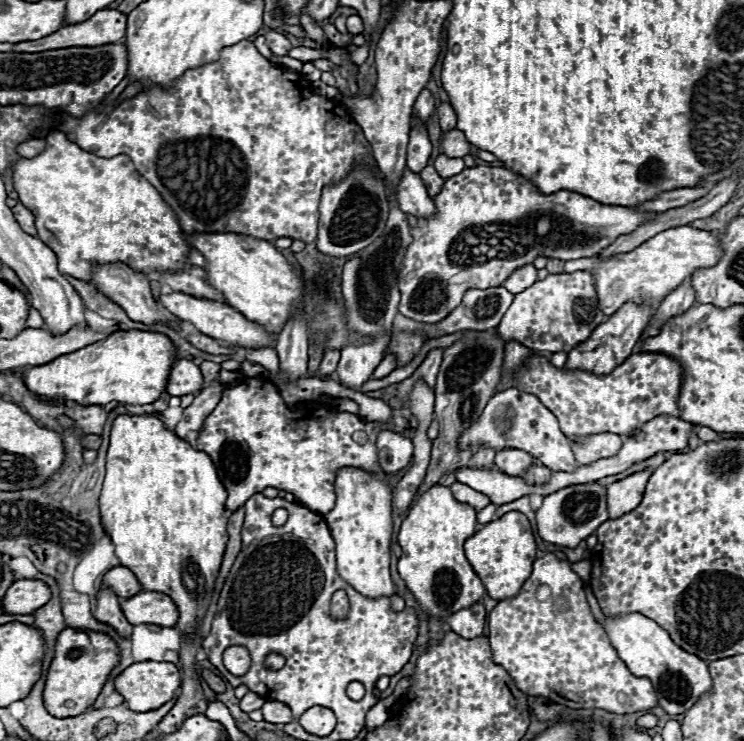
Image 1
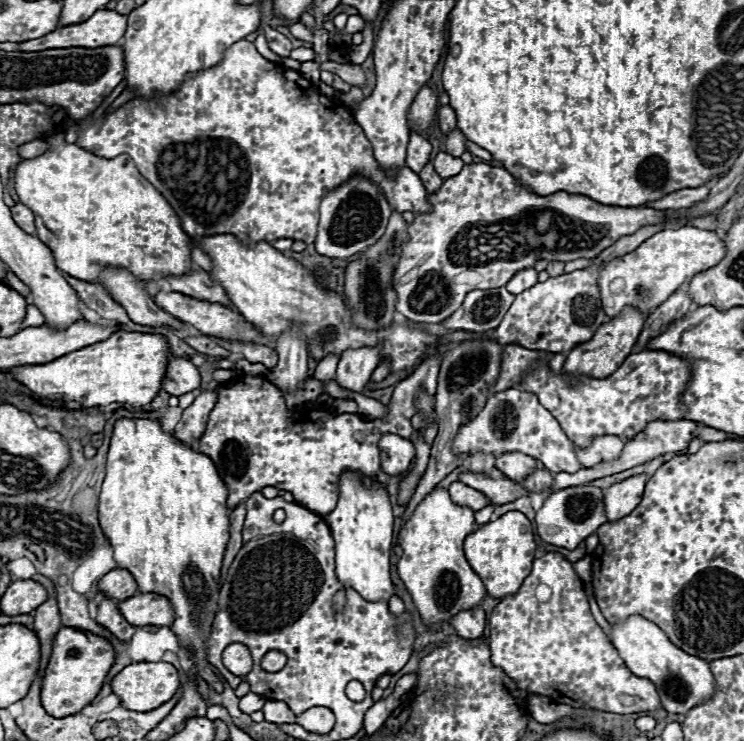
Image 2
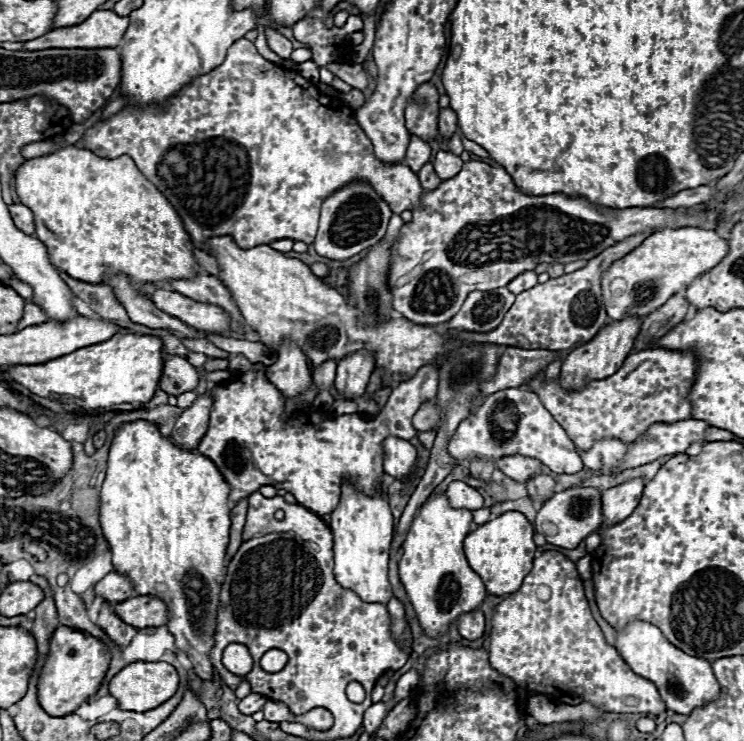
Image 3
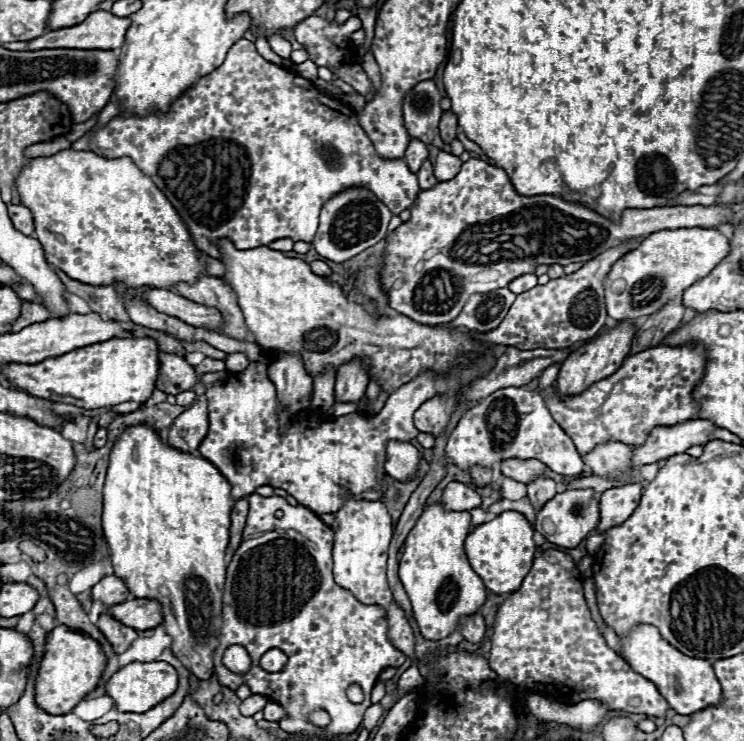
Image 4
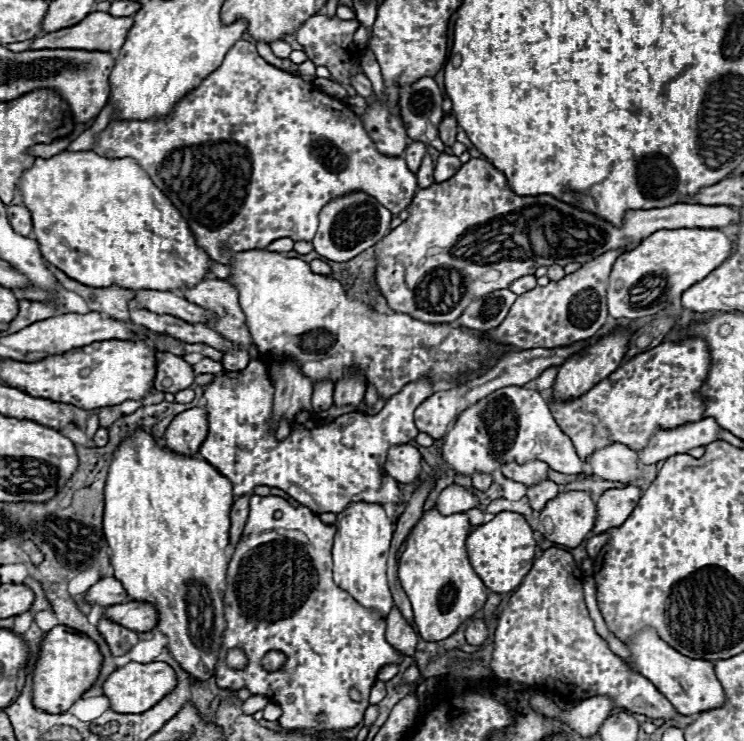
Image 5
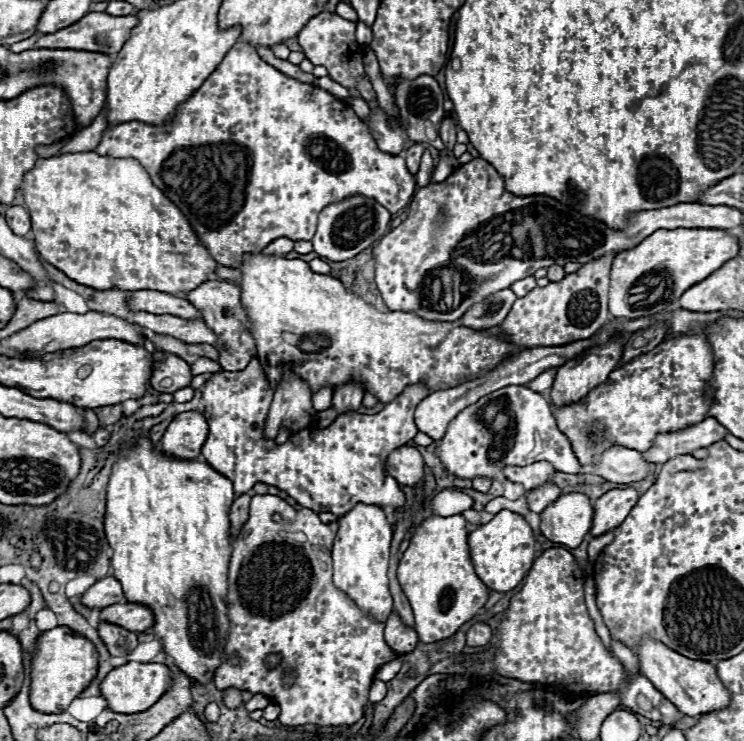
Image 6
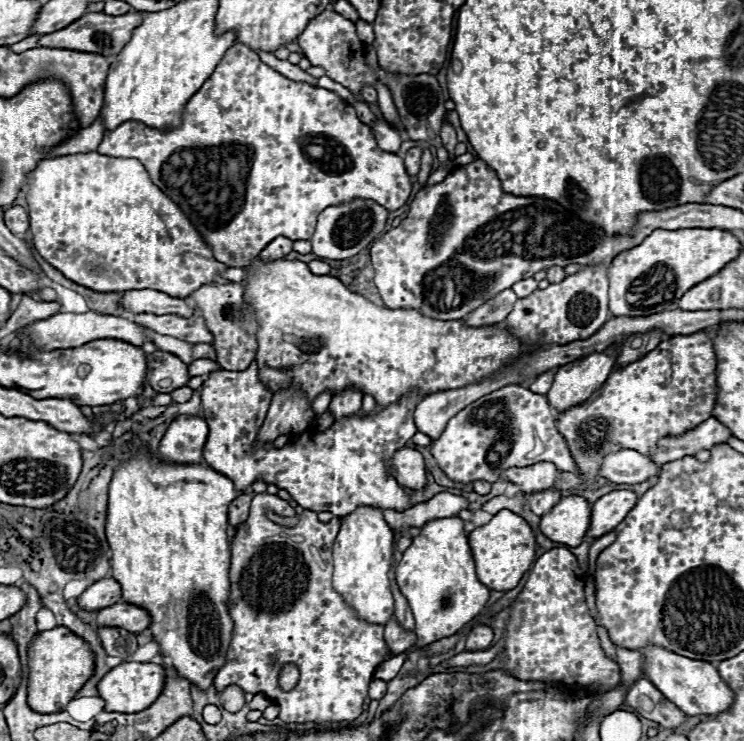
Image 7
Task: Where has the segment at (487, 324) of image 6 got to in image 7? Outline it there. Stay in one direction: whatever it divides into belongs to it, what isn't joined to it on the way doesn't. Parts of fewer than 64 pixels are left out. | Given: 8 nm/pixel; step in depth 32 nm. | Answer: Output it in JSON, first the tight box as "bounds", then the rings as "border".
{"bounds":[462,290,518,326],"border":[[[504,290],[496,298],[490,298],[488,302],[484,302],[484,306],[478,306],[476,310],[472,310],[472,314],[462,318],[462,322],[468,322],[468,326],[494,326],[494,324],[500,324],[512,312],[512,306],[514,306],[516,300],[518,298],[512,290]]]}

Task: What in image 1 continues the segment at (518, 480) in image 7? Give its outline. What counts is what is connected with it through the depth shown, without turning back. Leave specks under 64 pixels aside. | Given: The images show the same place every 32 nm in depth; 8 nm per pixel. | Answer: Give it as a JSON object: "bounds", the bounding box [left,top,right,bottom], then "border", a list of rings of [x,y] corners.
{"bounds":[496,450,536,476],"border":[[[498,450],[496,452],[496,466],[510,476],[524,476],[526,468],[534,462],[536,458],[532,458],[530,454],[524,454],[524,450]]]}

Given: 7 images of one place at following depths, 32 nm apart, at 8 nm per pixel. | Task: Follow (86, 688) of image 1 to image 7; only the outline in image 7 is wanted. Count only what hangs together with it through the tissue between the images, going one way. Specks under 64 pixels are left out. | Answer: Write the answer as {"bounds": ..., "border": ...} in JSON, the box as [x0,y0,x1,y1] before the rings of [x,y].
{"bounds":[28,626,96,714],"border":[[[56,626],[52,630],[36,634],[28,648],[28,704],[32,706],[32,710],[40,710],[40,714],[66,710],[66,706],[74,700],[82,686],[92,678],[96,666],[94,658],[96,656],[90,650],[90,644],[64,626]]]}

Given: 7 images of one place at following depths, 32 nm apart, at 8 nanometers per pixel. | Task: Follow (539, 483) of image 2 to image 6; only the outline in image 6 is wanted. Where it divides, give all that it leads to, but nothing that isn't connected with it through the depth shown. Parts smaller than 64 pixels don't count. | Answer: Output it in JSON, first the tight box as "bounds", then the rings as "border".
{"bounds":[526,484,560,512],"border":[[[548,484],[548,486],[538,486],[536,490],[528,490],[526,498],[528,498],[528,506],[532,512],[542,512],[548,504],[552,504],[556,498],[560,496],[560,488],[556,484]]]}

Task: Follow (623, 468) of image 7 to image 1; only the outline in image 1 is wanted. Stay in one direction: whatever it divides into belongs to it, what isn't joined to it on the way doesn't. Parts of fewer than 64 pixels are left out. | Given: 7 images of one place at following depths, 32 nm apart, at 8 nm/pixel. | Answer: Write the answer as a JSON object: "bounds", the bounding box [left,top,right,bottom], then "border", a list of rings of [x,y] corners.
{"bounds":[572,434,622,464],"border":[[[590,434],[580,442],[572,440],[572,450],[578,464],[590,464],[600,458],[614,456],[622,448],[622,438],[618,434]]]}

